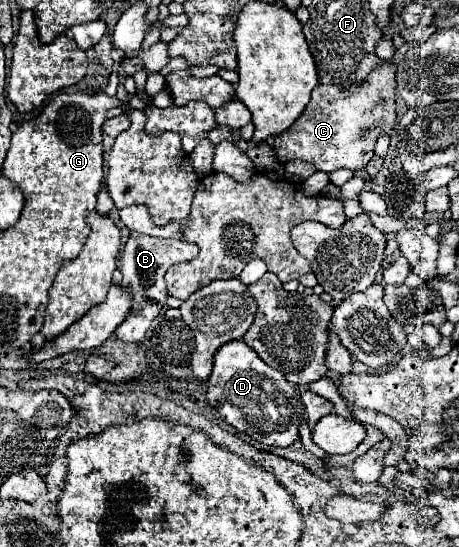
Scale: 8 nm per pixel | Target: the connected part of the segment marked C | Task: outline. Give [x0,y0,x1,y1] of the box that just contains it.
[274,64,396,172]

